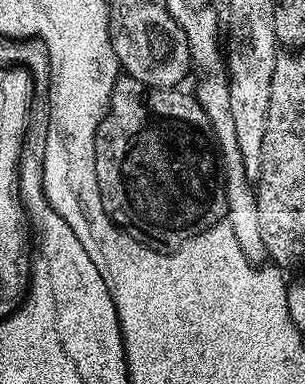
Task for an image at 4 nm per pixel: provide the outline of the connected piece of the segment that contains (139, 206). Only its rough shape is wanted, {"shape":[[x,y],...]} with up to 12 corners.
{"shape":[[122,74],[102,209],[174,252],[226,215],[197,96]]}

